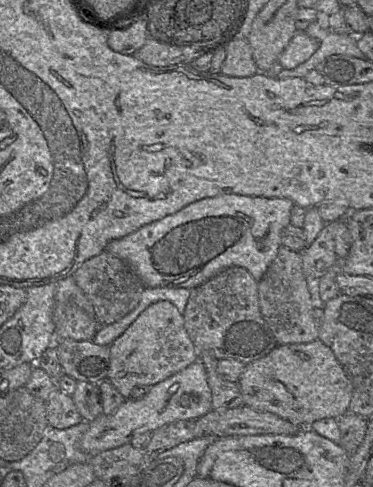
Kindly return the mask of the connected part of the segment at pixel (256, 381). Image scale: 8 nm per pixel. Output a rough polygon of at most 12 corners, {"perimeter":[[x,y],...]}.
{"perimeter":[[319,339],[246,364],[244,405],[303,428],[348,412],[352,383]]}

